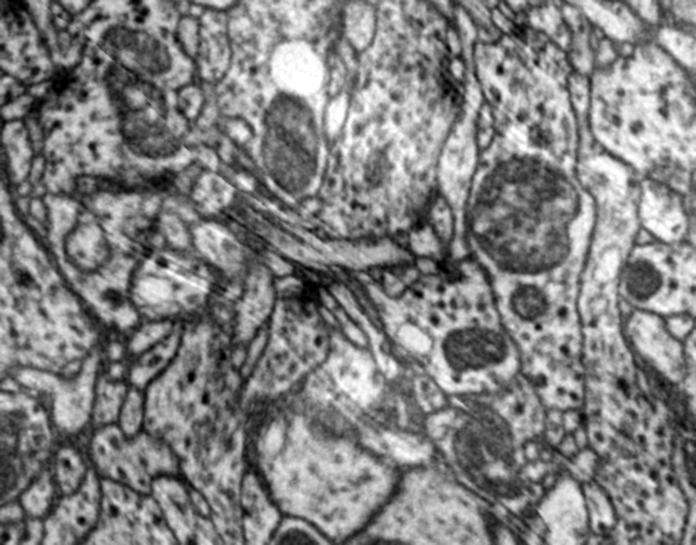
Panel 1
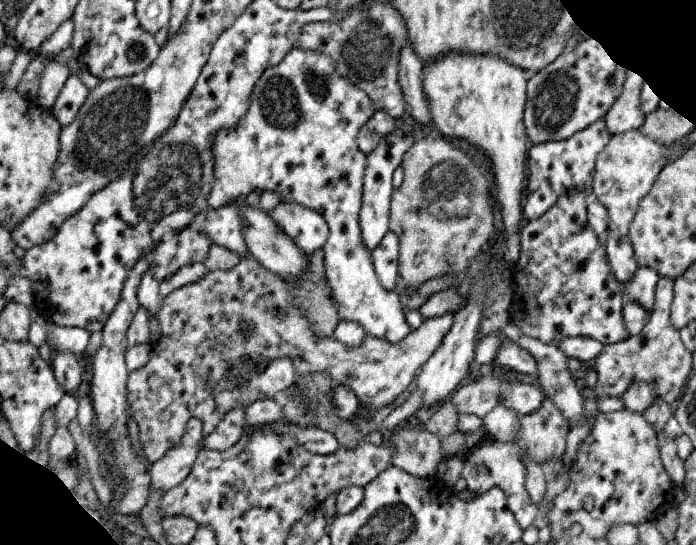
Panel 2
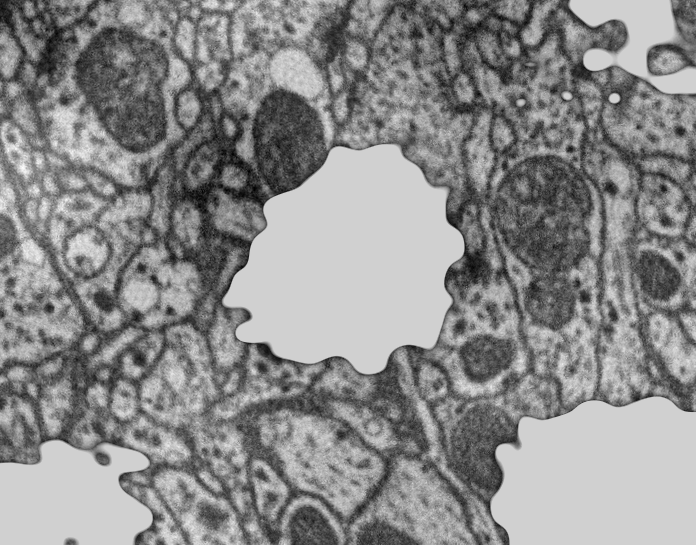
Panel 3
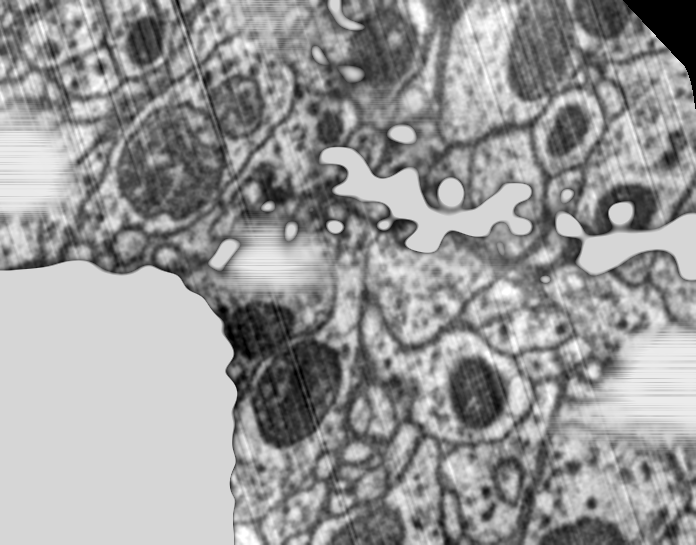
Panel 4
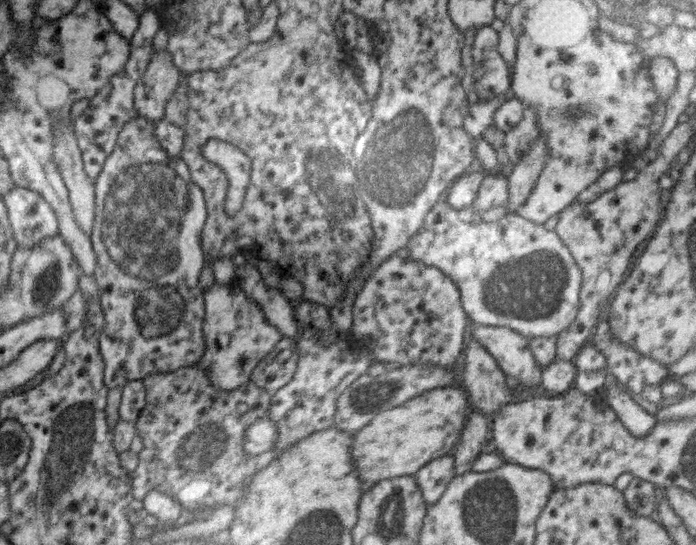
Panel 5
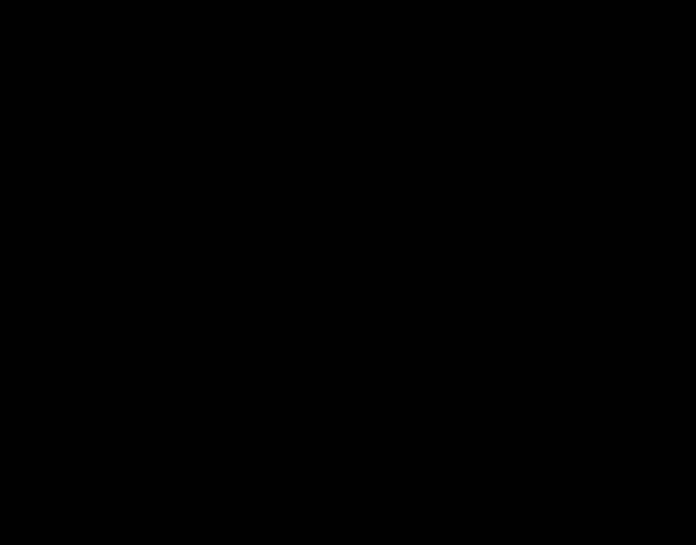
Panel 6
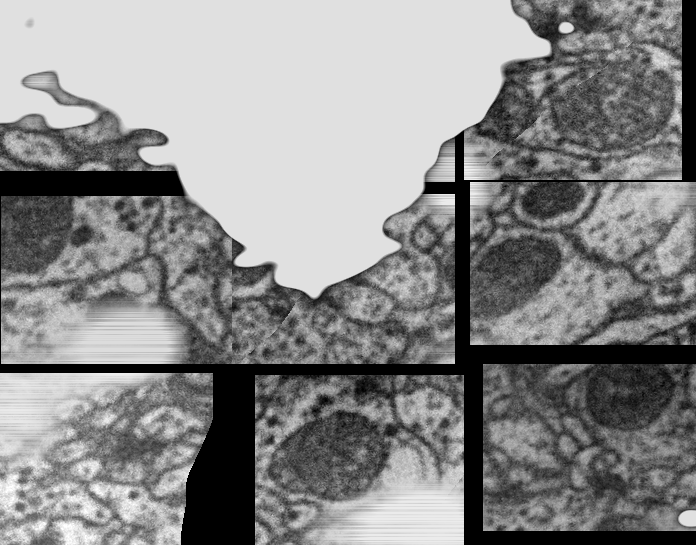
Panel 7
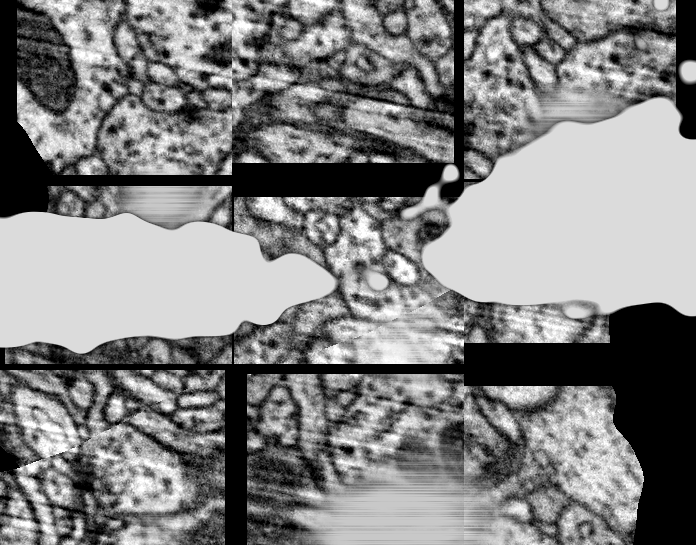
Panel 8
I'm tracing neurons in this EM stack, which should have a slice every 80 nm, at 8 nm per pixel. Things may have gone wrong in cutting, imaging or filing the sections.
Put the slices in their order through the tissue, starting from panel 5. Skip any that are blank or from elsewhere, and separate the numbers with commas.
5, 4, 7, 3, 1, 2, 8

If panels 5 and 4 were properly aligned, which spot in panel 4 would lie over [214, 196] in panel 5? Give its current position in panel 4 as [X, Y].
[201, 225]

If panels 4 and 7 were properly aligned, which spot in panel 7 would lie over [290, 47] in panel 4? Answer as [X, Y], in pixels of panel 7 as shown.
[691, 462]

